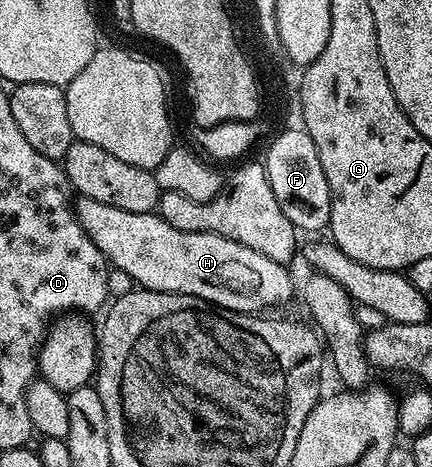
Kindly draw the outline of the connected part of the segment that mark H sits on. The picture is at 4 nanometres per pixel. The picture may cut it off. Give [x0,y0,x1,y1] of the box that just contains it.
[75,195,293,314]

